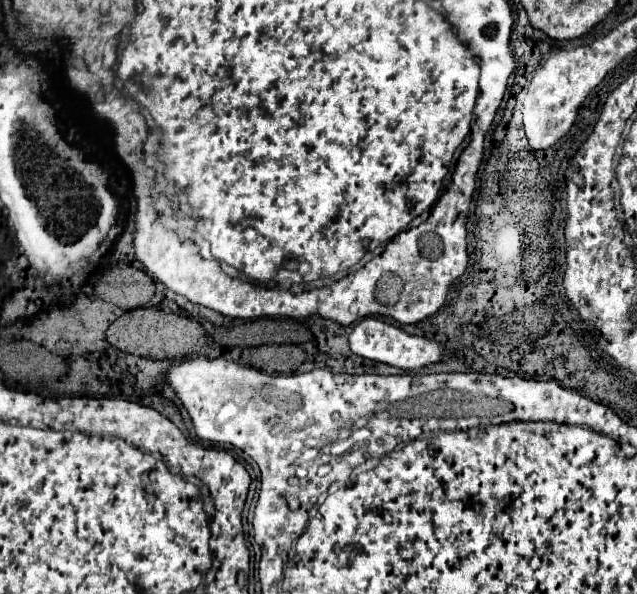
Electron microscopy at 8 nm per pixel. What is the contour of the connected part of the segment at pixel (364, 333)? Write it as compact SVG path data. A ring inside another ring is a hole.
M363 318L361 322L357 322L349 334L349 344L351 344L351 350L363 358L385 362L403 370L415 370L415 368L439 362L445 356L445 348L441 348L437 342L431 342L419 336L409 336L399 326L387 324L379 318Z

